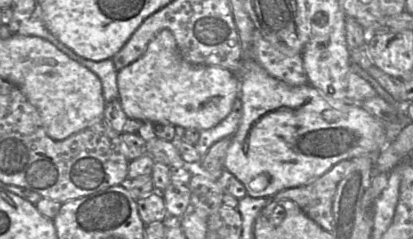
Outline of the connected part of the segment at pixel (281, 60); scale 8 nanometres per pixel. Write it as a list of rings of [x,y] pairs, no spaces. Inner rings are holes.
[[[256,27],[251,45],[251,55],[274,78],[291,86],[308,83],[308,77],[303,67],[302,53],[287,56],[266,40]]]

